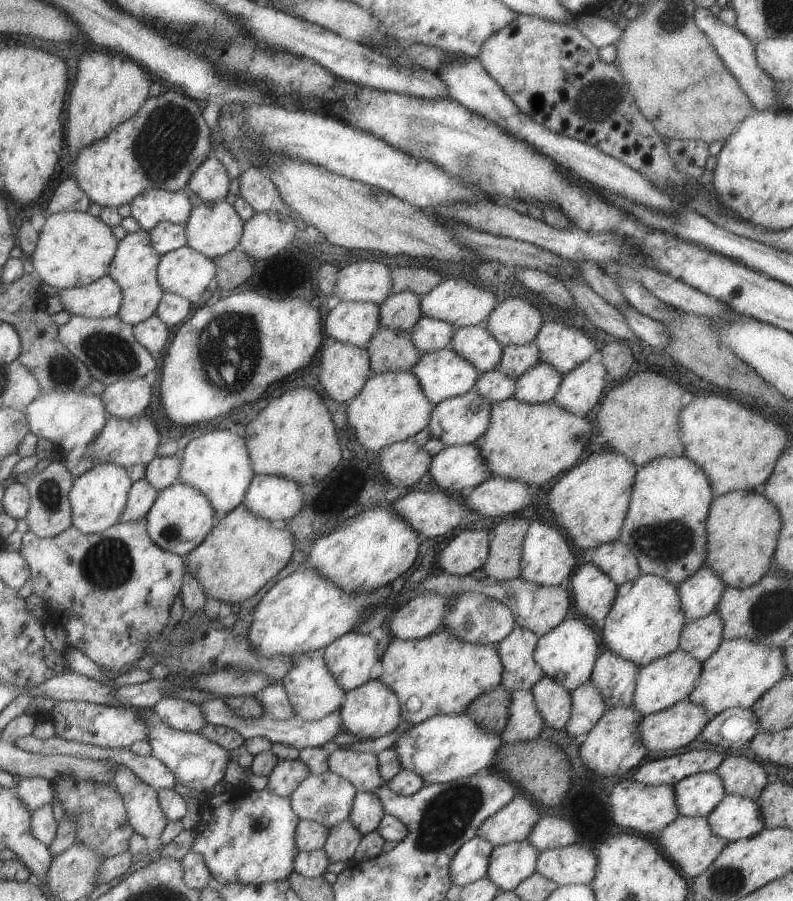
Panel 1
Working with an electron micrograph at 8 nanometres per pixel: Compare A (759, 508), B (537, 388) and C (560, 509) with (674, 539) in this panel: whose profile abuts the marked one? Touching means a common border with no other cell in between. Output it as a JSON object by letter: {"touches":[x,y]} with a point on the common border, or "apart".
{"A":{"touches":[705,531]},"B":"apart","C":{"touches":[627,503]}}

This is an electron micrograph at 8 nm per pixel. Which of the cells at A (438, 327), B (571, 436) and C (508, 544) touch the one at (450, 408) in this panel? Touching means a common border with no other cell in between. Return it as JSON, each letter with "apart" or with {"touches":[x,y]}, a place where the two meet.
{"A":"apart","B":{"touches":[487,424]},"C":"apart"}

